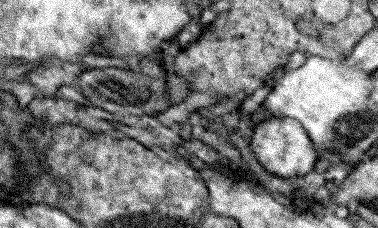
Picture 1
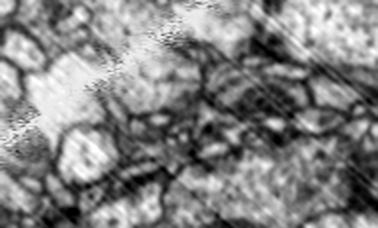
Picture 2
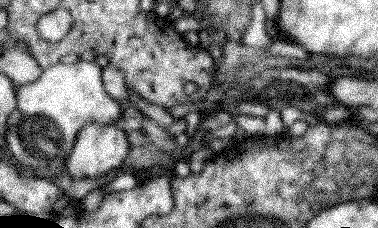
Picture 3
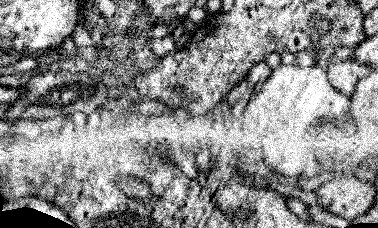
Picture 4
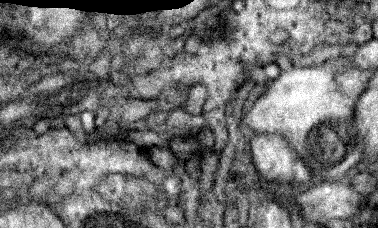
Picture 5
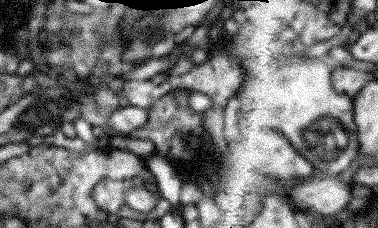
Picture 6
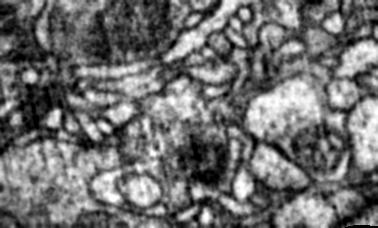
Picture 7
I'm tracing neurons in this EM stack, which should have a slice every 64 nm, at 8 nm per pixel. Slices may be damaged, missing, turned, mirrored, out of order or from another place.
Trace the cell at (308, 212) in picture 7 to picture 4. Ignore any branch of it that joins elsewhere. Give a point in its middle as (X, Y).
(349, 198)

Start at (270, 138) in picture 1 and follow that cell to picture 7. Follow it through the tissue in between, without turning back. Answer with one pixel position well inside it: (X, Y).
(272, 169)

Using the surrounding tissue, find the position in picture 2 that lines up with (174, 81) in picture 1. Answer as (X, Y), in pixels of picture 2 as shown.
(195, 89)

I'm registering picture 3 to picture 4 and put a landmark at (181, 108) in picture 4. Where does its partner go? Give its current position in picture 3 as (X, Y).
(187, 105)

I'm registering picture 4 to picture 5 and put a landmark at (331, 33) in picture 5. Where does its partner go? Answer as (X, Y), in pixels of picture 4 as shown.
(322, 33)

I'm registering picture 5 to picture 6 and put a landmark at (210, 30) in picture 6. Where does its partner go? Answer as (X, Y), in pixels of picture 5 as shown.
(211, 22)

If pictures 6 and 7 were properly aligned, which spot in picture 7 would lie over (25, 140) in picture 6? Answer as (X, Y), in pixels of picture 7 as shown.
(27, 132)

